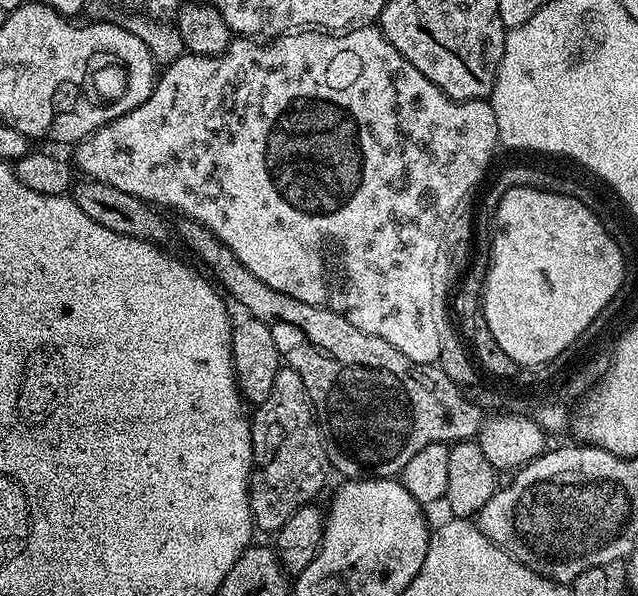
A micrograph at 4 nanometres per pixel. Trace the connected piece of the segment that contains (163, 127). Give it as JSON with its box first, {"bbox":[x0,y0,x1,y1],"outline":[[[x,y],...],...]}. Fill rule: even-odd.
{"bbox":[75,26,498,364],"outline":[[[357,26],[339,34],[329,34],[324,30],[293,30],[267,42],[256,38],[232,38],[228,48],[216,56],[181,54],[165,68],[168,69],[159,73],[153,92],[141,105],[90,133],[75,145],[75,167],[79,171],[81,168],[87,179],[114,186],[151,206],[177,208],[181,217],[206,226],[236,255],[238,262],[242,262],[242,266],[246,266],[254,278],[266,282],[266,286],[312,306],[327,308],[330,304],[336,304],[336,312],[346,317],[350,326],[360,324],[358,330],[368,328],[366,334],[380,332],[378,338],[382,339],[388,336],[386,342],[406,354],[410,362],[436,364],[442,354],[442,320],[450,316],[447,303],[436,304],[438,296],[447,297],[450,292],[442,275],[440,238],[452,208],[462,208],[463,200],[483,178],[492,155],[498,149],[498,118],[494,118],[491,103],[487,99],[450,98],[441,88],[434,86],[434,82],[430,82],[422,70],[410,66],[410,62],[406,62],[406,58],[394,50],[392,43],[376,26]],[[332,244],[348,244],[348,248],[352,248],[352,260],[360,256],[360,264],[352,264],[352,272],[356,272],[356,276],[336,276],[336,300],[332,300],[332,260],[336,260],[336,256],[332,256]],[[372,260],[380,260],[376,268],[396,268],[395,284],[388,280],[388,288],[380,288],[380,284],[372,288],[372,276],[360,276],[364,268],[372,268]]]}

